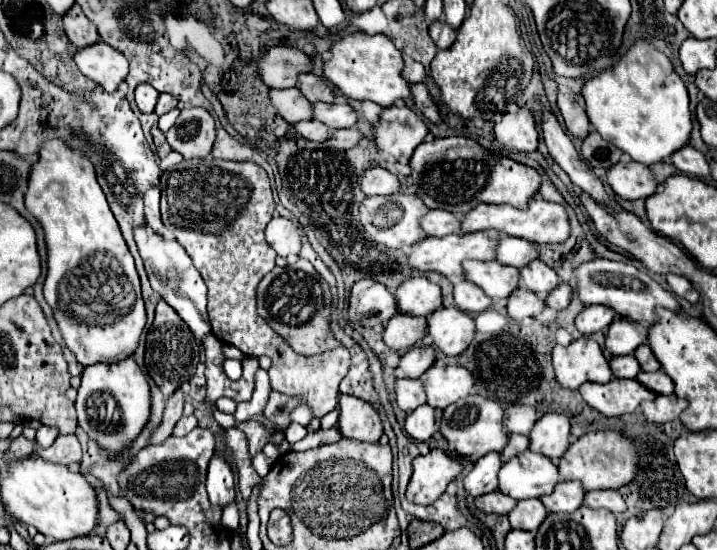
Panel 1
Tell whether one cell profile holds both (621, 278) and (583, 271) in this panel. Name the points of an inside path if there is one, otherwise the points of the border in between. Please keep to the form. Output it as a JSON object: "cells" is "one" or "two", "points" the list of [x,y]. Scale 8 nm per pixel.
{"cells":"one","points":[[592,272]]}

